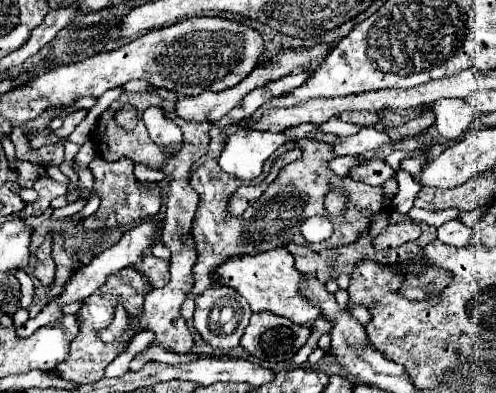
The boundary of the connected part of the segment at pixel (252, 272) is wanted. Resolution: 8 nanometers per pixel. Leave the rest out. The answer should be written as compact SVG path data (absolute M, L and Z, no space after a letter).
M274 248L262 254L244 254L234 256L222 266L214 270L214 282L220 286L234 288L240 296L244 296L252 308L252 312L270 312L284 318L290 318L294 324L310 324L320 316L320 308L310 304L300 292L298 284L302 282L302 274L294 266L294 258L286 248Z

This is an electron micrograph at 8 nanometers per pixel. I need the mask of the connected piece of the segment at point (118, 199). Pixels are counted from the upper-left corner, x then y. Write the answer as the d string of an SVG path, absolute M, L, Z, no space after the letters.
M94 158L88 168L94 174L94 192L100 196L100 208L82 222L84 230L104 230L110 226L124 226L156 216L160 212L162 188L154 184L150 186L140 184L134 176L134 162L130 158L122 158L116 162Z

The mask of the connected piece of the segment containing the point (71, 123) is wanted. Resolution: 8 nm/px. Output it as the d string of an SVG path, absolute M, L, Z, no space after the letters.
M80 109L70 113L64 118L63 125L54 132L56 136L69 136L89 113L88 109Z

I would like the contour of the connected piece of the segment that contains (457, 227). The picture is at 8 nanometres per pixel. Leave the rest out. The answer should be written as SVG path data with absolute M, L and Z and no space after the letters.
M450 220L446 224L442 224L438 228L438 240L442 240L442 244L450 244L450 246L468 246L468 242L474 238L474 230L464 226L460 220Z

